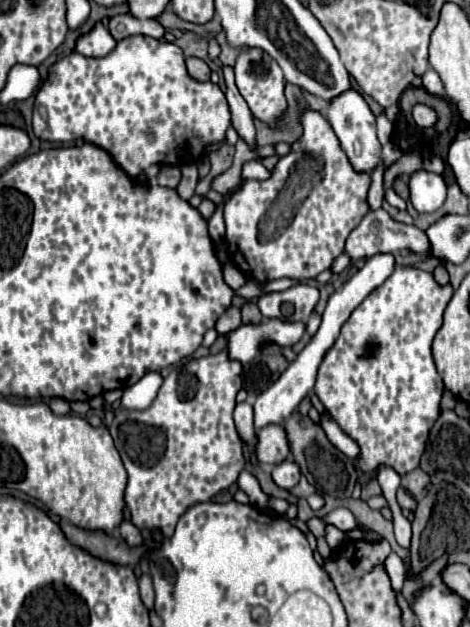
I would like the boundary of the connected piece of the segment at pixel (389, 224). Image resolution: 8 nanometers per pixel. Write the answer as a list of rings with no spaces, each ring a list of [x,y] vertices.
[[[384,209],[370,211],[346,239],[346,253],[352,259],[368,259],[368,257],[374,257],[376,253],[398,253],[402,249],[408,249],[408,251],[428,257],[428,237],[424,231],[420,231],[414,225],[394,221]]]

